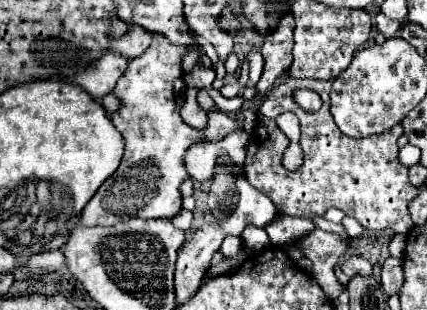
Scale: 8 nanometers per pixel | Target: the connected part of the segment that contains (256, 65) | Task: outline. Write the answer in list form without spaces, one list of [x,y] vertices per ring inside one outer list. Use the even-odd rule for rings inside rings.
[[[252,49],[252,51],[248,53],[248,59],[250,59],[250,83],[256,83],[256,81],[260,79],[264,61],[262,61],[262,55],[260,55],[258,49]]]

